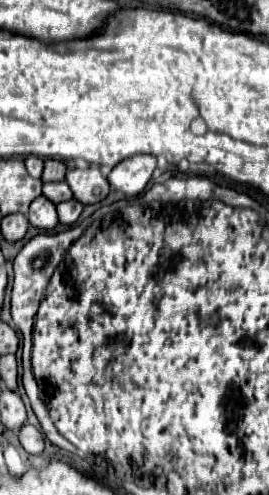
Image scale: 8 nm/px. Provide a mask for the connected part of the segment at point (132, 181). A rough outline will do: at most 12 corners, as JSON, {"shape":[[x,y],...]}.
{"shape":[[133,155],[113,167],[107,181],[125,195],[139,195],[157,161]]}

